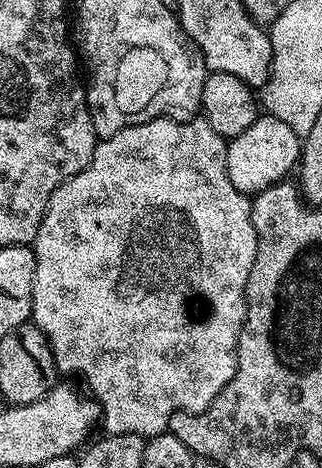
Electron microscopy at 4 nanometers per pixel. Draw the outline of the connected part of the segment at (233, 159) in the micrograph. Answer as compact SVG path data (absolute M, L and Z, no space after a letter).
M269 114L259 115L256 122L252 122L252 126L248 126L248 130L244 130L244 134L233 137L226 145L226 165L228 166L228 178L232 178L232 186L236 186L236 190L247 194L257 194L263 192L268 186L283 183L287 179L286 176L295 171L296 165L299 163L302 154L302 140L296 134L296 130L292 130L292 126L280 122L280 118Z

